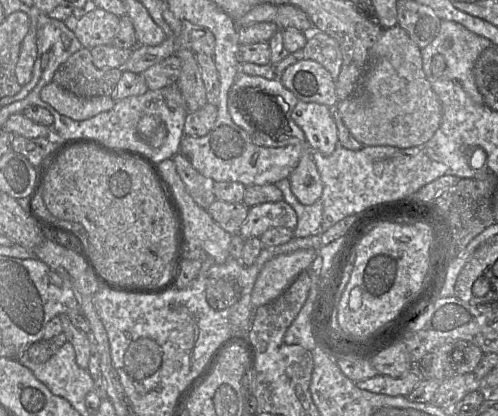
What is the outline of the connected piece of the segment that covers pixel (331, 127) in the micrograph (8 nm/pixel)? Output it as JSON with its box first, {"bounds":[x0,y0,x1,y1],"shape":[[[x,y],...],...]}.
{"bounds":[292,101,338,155],"shape":[[[298,101],[292,119],[303,131],[312,150],[331,155],[338,146],[338,130],[331,110],[325,105]]]}

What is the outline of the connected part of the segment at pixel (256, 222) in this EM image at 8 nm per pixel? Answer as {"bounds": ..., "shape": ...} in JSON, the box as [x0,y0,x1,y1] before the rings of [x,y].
{"bounds":[238,200,296,240],"shape":[[[284,200],[267,202],[249,208],[247,218],[238,234],[244,240],[260,238],[270,228],[284,227],[294,230],[296,225],[296,212]]]}

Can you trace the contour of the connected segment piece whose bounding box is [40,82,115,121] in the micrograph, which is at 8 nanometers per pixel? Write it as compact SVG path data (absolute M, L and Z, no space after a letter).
M54 82L42 88L40 98L52 106L59 114L75 121L87 120L99 113L109 111L115 103L110 96L89 98L77 96Z

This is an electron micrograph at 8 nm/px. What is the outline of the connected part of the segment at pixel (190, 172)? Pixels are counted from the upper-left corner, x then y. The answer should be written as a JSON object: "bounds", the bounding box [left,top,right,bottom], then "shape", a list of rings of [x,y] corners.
{"bounds":[172,152,216,210],"shape":[[[181,152],[172,160],[189,195],[197,205],[207,210],[216,199],[213,193],[215,181],[200,174]]]}

